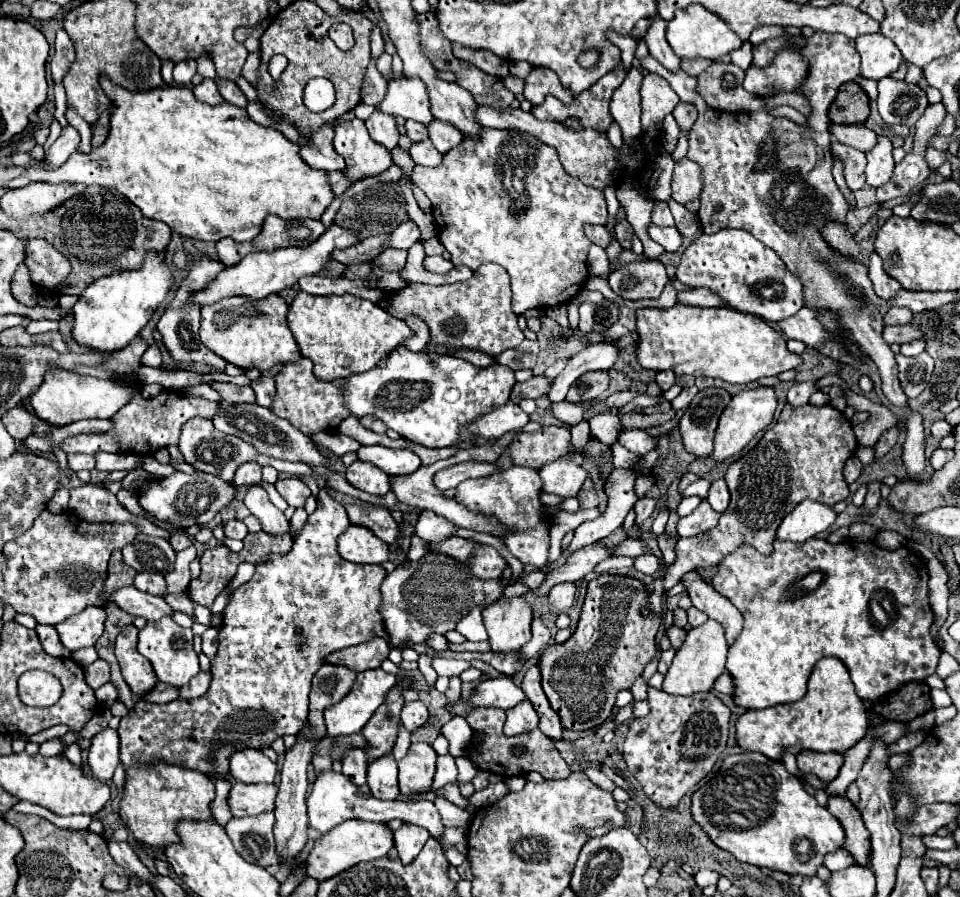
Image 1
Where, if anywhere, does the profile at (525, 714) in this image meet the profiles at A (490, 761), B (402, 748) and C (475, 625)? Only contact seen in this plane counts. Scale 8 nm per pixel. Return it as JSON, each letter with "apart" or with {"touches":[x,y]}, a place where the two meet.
{"A":{"touches":[514,734]},"B":"apart","C":"apart"}

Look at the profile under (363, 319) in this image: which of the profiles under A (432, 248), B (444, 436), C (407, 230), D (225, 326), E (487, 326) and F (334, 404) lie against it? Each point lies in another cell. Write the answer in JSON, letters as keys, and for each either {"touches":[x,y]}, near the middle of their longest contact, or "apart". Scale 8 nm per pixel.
{"A":"apart","B":{"touches":[359,373]},"C":"apart","D":{"touches":[291,331]},"E":{"touches":[392,314]},"F":{"touches":[315,373]}}

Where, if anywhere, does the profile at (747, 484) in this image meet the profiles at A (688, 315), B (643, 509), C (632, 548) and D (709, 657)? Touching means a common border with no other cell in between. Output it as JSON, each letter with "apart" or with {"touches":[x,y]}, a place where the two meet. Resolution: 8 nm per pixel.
{"A":"apart","B":"apart","C":"apart","D":"apart"}

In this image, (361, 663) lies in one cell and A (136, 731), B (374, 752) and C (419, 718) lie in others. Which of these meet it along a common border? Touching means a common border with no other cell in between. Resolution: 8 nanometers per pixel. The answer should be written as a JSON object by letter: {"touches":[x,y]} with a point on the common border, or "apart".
{"A":{"touches":[355,645]},"B":"apart","C":"apart"}

